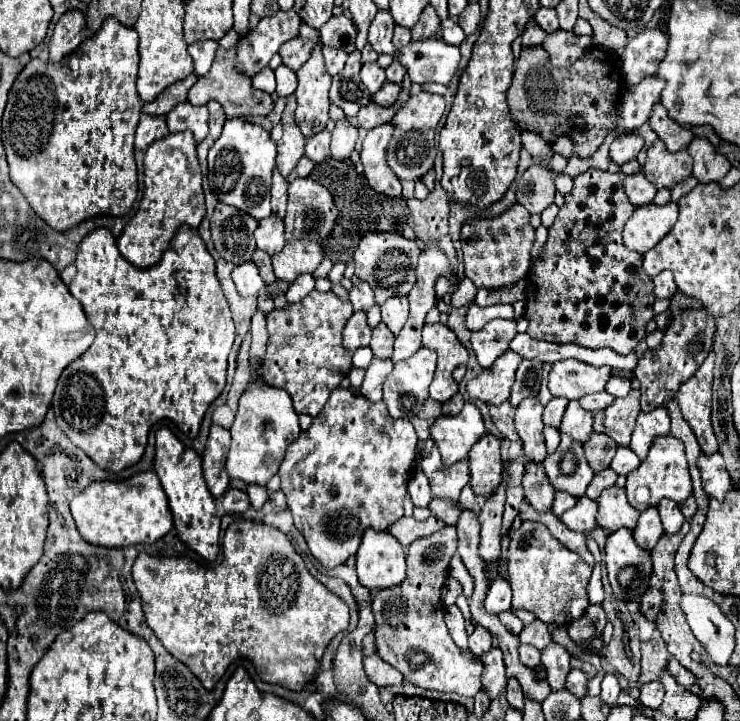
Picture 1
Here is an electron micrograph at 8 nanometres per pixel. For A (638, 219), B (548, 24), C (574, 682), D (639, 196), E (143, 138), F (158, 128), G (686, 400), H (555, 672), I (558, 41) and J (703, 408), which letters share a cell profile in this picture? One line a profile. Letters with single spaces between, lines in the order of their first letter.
A
B
C
D
E F
G J
H
I

